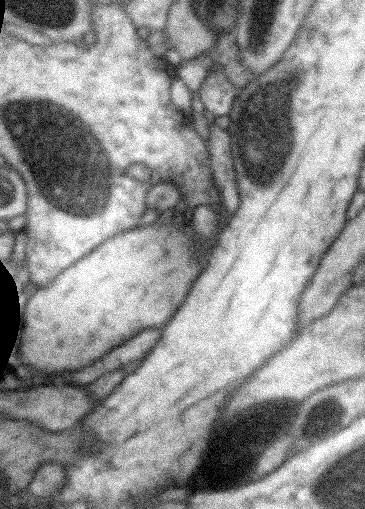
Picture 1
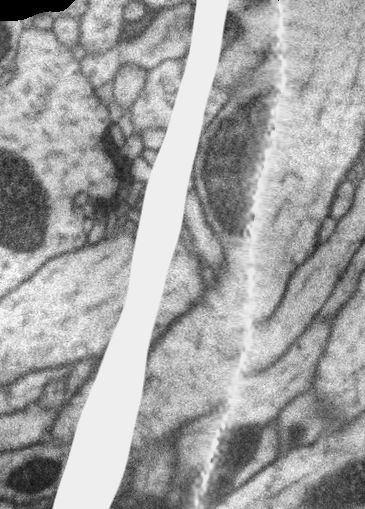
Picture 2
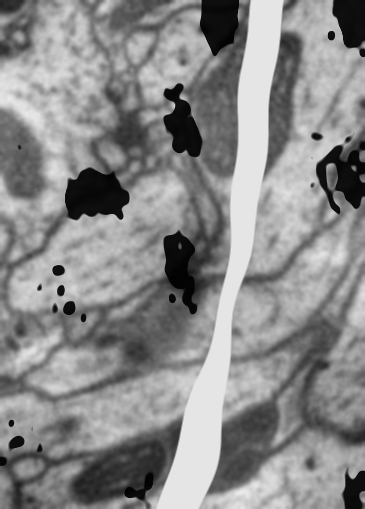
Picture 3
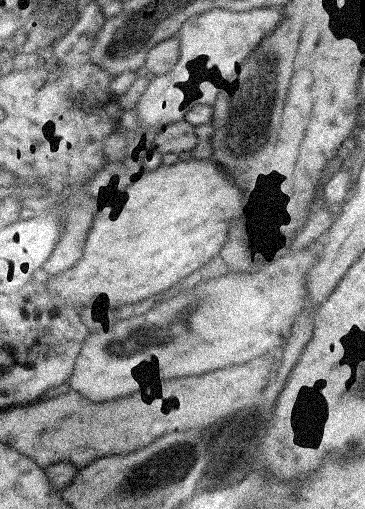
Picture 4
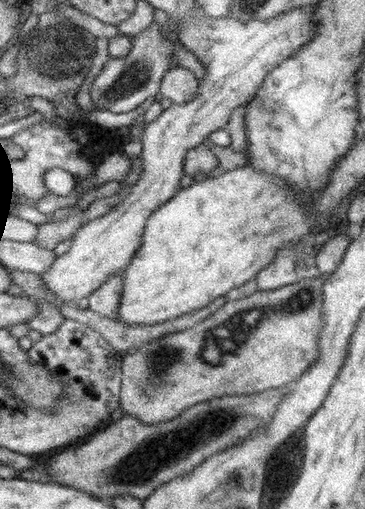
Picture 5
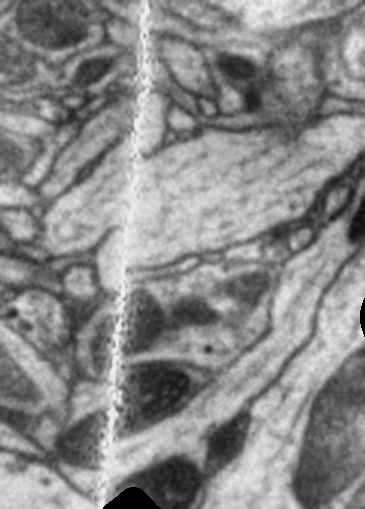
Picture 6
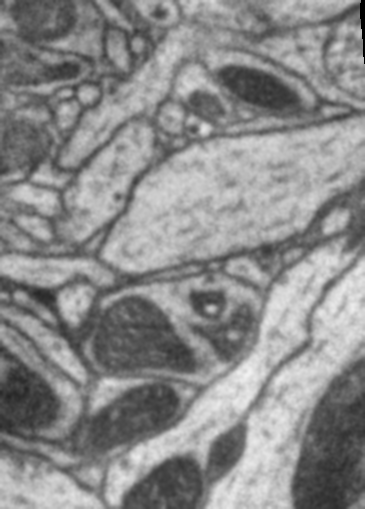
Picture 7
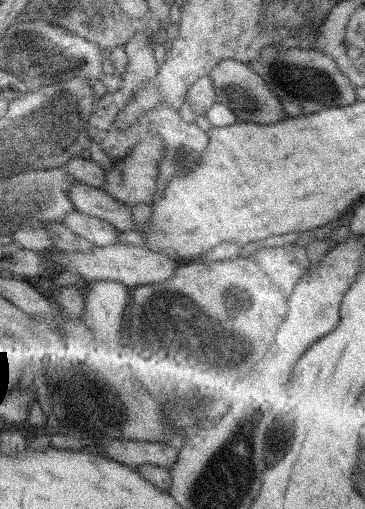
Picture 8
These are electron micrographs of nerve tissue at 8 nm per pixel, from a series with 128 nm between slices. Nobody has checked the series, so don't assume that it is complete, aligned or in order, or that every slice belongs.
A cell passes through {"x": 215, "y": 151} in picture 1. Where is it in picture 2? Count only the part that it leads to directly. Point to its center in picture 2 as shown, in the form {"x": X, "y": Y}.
{"x": 208, "y": 244}

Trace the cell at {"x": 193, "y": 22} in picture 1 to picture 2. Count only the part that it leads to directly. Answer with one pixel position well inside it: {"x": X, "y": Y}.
{"x": 128, "y": 84}

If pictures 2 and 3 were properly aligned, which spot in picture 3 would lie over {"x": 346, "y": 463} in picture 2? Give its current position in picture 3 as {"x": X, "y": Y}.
{"x": 360, "y": 433}

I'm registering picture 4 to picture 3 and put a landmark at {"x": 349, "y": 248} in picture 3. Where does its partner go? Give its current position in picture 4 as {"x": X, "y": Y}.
{"x": 336, "y": 245}

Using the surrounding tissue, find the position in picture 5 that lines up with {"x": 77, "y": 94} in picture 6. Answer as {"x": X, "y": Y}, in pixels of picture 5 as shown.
{"x": 93, "y": 126}

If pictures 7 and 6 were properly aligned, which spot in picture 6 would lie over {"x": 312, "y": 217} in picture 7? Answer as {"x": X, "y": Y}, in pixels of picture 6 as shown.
{"x": 318, "y": 208}

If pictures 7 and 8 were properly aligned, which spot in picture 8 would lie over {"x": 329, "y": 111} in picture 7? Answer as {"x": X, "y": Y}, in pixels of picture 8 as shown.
{"x": 352, "y": 95}

